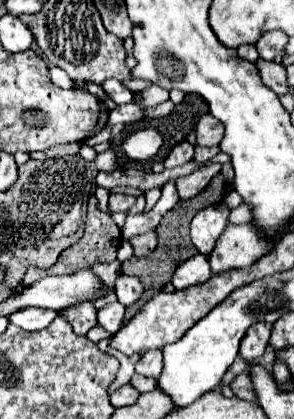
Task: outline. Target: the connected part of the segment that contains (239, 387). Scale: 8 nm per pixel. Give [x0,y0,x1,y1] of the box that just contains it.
[230,372,256,402]

